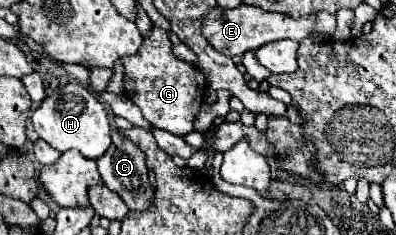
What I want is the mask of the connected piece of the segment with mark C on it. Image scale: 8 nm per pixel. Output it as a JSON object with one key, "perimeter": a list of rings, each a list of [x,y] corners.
{"perimeter":[[[113,129],[113,143],[111,147],[103,153],[103,157],[99,157],[97,165],[99,165],[99,173],[103,183],[115,191],[131,211],[145,211],[155,203],[155,187],[149,183],[147,177],[147,165],[145,165],[145,155],[141,153],[141,149],[137,149],[129,139],[121,137],[117,129]]]}

